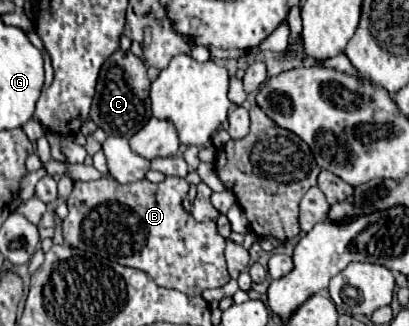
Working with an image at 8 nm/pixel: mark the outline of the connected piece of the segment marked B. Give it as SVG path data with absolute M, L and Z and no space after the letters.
M167 177L163 183L149 183L147 179L121 185L113 179L99 181L75 181L75 187L67 199L69 215L63 219L63 239L73 249L91 251L125 267L145 271L157 285L177 289L187 295L201 295L205 289L221 287L229 281L225 265L225 239L217 233L215 221L197 223L183 211L181 201L189 191L189 183L181 177Z

